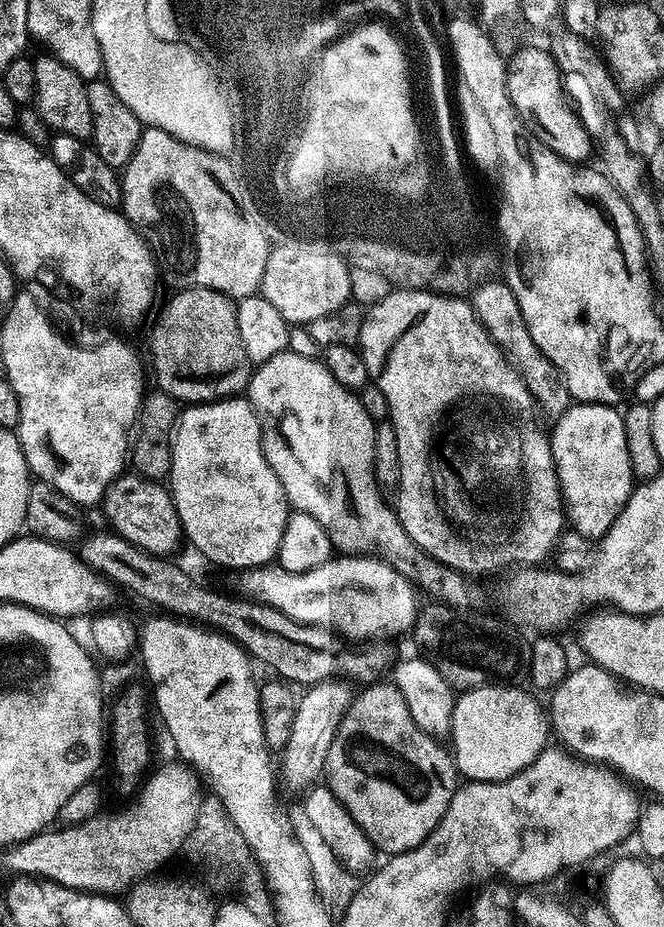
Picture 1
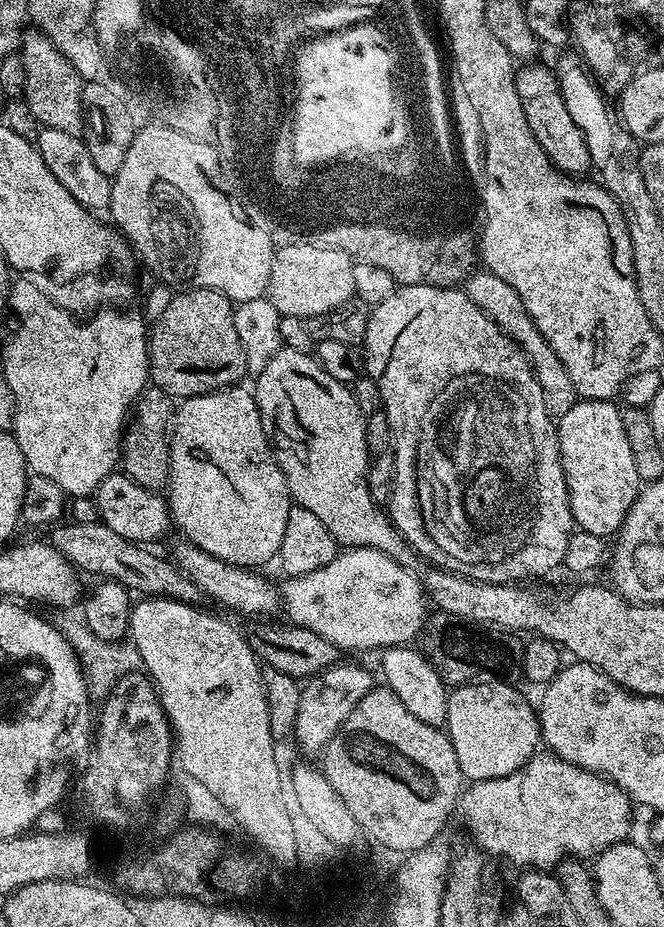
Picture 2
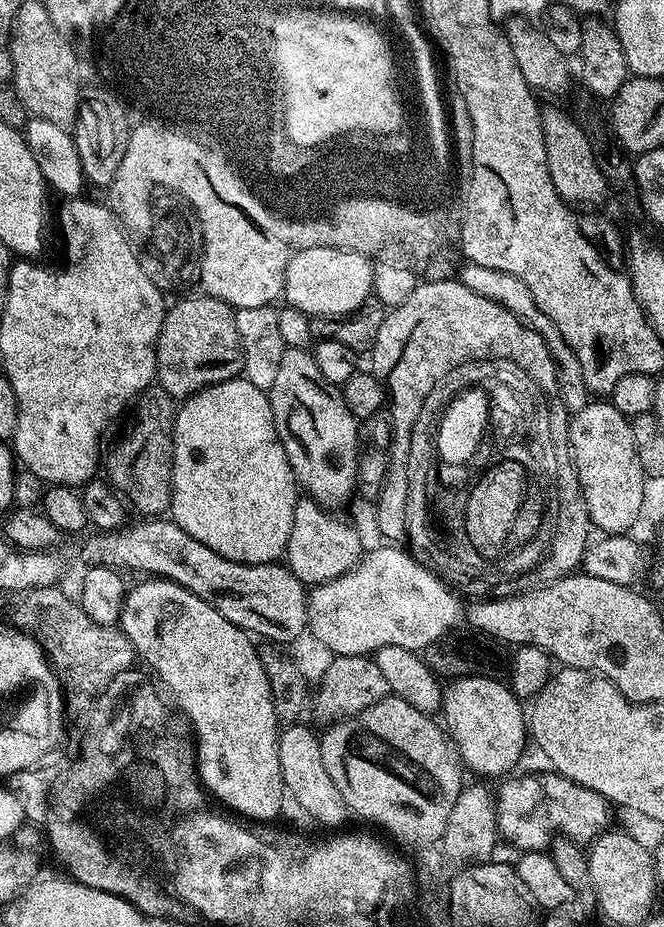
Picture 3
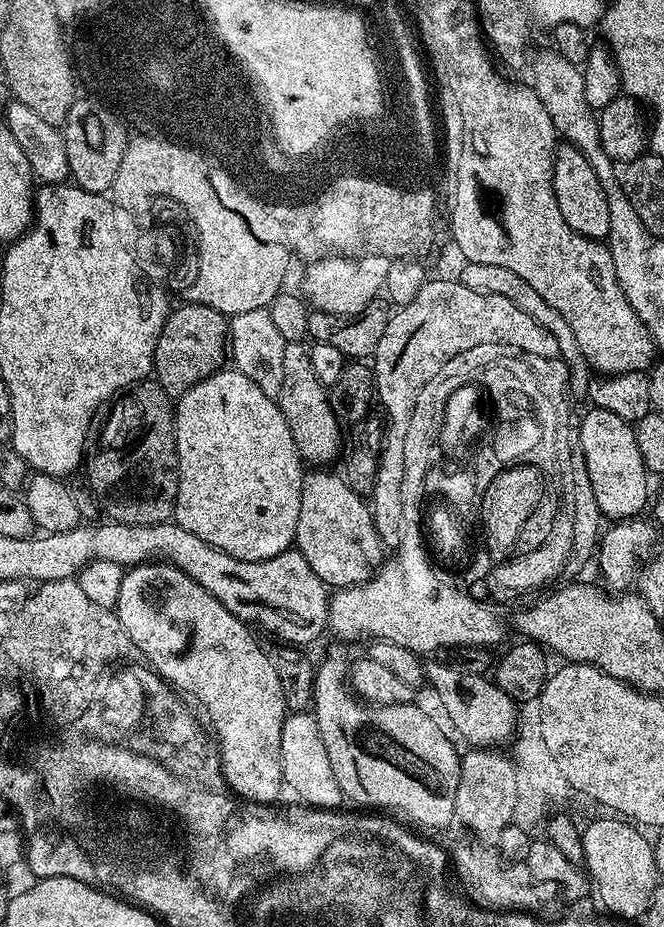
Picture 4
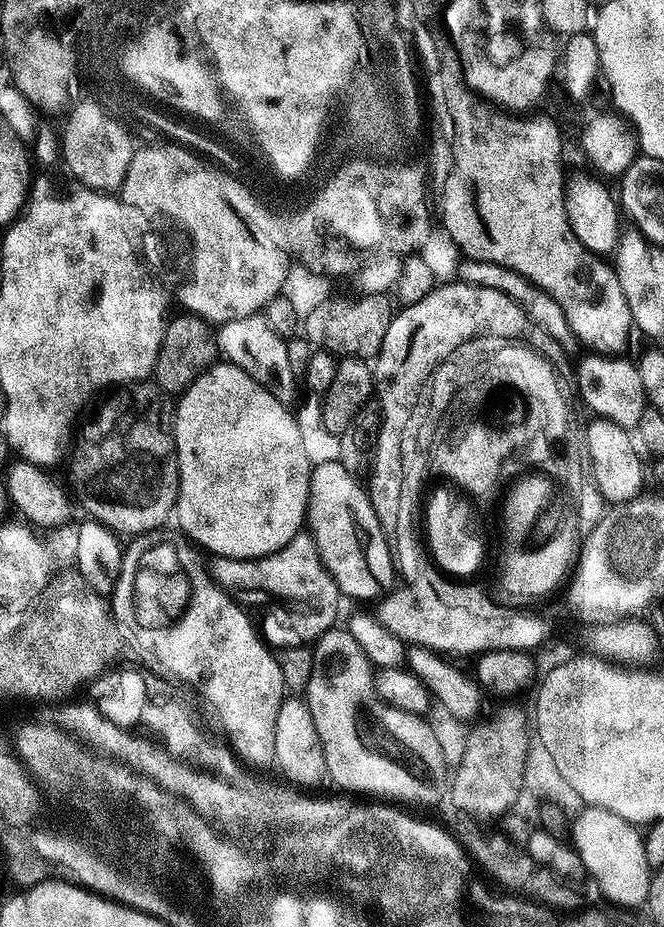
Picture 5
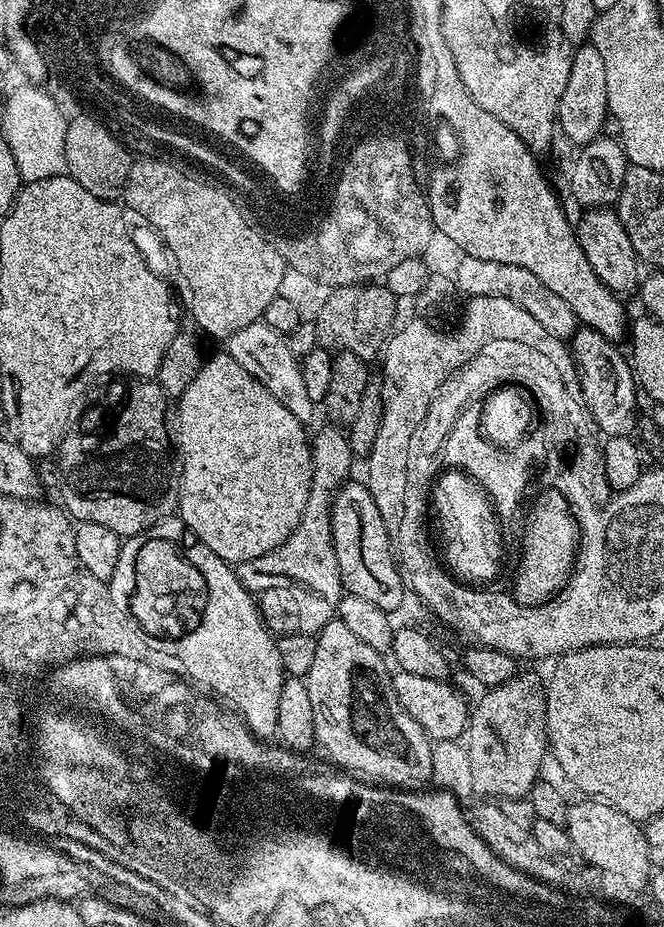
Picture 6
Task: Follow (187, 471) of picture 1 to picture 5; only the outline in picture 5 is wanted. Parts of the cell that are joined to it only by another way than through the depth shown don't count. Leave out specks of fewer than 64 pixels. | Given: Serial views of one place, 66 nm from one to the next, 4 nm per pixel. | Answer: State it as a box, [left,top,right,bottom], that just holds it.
[172,362,314,560]

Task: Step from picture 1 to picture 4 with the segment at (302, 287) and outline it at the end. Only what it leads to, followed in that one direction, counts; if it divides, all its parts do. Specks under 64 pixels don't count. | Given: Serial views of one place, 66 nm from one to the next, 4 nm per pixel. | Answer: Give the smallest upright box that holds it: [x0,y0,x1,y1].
[302,254,389,318]

